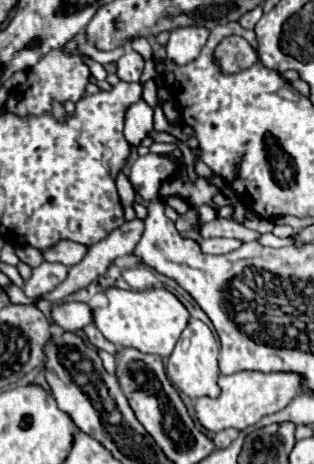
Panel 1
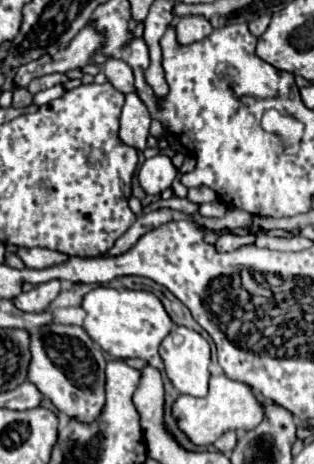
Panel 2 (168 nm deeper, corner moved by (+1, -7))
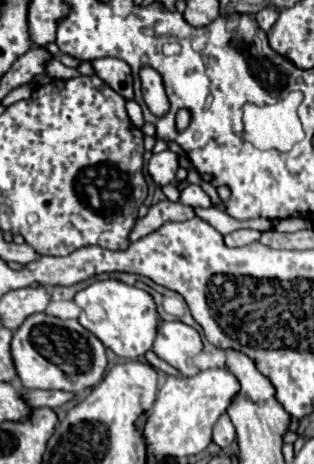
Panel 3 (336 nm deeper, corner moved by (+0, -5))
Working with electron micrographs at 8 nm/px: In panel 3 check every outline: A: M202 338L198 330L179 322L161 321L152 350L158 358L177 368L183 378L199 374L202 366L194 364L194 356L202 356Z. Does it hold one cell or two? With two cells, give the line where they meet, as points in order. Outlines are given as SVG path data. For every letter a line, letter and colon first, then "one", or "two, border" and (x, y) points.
A: one

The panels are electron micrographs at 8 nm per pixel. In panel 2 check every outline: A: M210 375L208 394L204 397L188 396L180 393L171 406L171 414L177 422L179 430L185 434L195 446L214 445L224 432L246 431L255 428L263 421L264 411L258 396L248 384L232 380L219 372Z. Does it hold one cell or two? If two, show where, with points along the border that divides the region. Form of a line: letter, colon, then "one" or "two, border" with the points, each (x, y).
A: one

